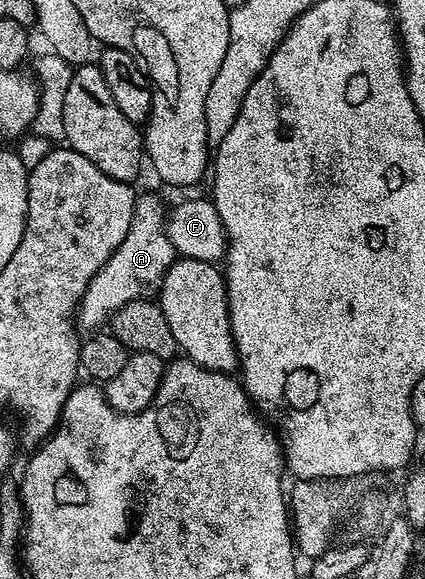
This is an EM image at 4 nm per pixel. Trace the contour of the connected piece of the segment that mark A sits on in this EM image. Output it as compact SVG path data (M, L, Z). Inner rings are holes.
M141 194L136 201L134 217L132 218L130 229L126 233L126 241L122 241L122 245L118 245L118 249L110 257L110 261L106 261L104 268L92 278L83 299L80 300L78 308L79 326L81 328L83 328L82 326L92 327L88 329L99 328L96 326L98 326L99 323L107 324L122 305L147 296L149 294L148 290L150 290L151 287L153 290L153 288L159 284L164 274L168 271L168 266L172 264L176 258L177 253L172 247L166 226L166 207L160 204L158 196Z

